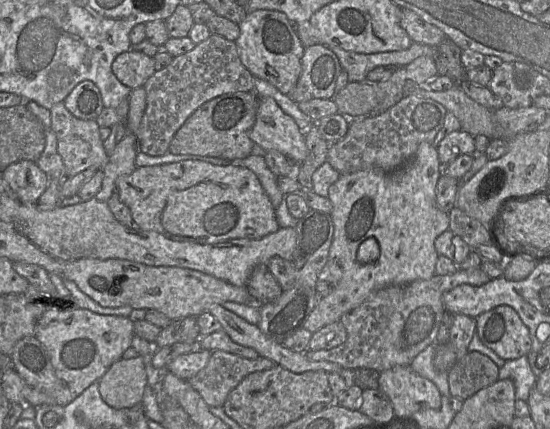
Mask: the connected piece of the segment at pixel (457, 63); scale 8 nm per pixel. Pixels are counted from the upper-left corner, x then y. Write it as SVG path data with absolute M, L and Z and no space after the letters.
M445 38L440 44L430 48L438 75L449 77L458 85L466 77L466 69L461 62L462 49L451 39Z

